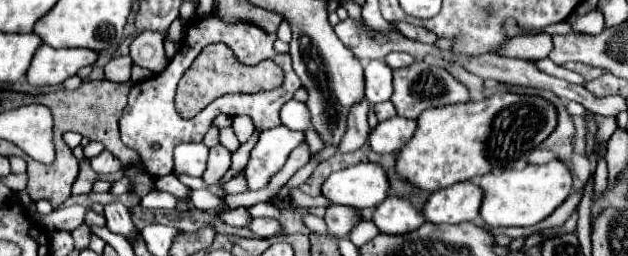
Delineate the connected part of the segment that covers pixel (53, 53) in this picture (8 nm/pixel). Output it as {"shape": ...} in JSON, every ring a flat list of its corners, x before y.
{"shape":[[42,44,28,68,28,82,34,86,54,86,62,84,68,76,74,76,80,68,92,66,98,60,98,52,86,48,66,48,56,50]]}

